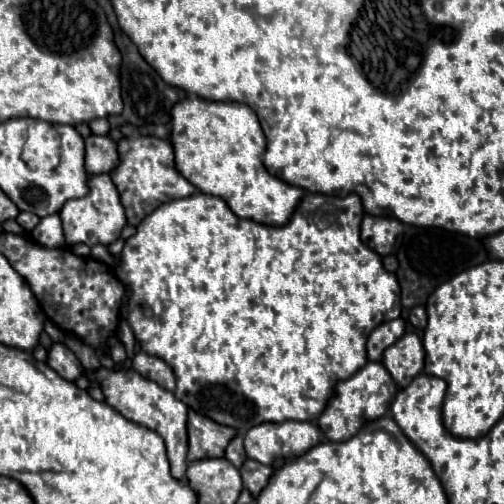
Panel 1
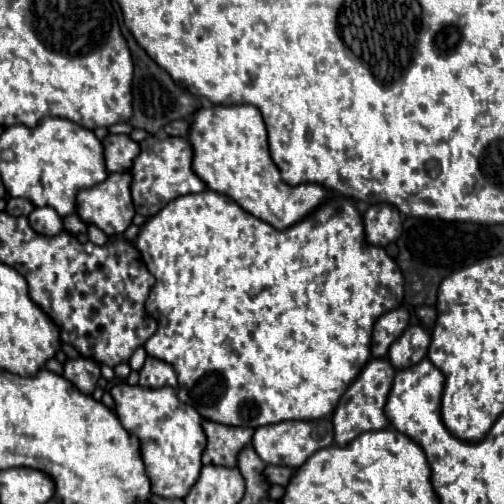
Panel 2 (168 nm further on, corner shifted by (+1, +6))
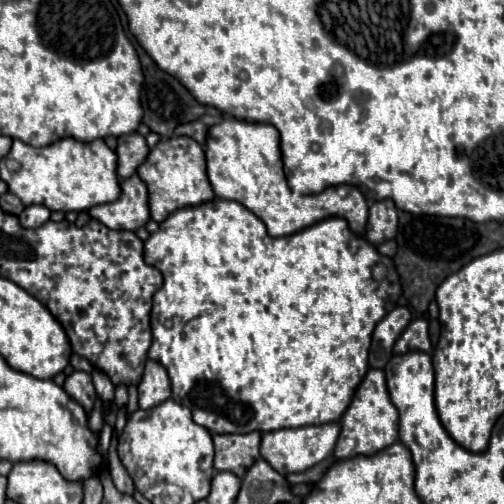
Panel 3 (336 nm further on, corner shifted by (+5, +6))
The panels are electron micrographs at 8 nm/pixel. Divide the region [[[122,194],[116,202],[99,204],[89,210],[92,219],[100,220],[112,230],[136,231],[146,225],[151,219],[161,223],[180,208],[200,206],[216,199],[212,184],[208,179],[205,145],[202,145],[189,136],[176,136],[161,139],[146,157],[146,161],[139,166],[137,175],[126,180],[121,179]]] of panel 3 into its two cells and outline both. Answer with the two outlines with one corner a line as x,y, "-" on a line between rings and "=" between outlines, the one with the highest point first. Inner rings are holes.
189,136
161,139
139,166
137,175
147,184
151,219
161,223
180,208
200,206
216,199
208,179
205,145
=
132,175
126,180
121,179
121,187
122,194
119,200
94,206
94,208
89,210
89,215
92,219
100,220
112,230
136,231
151,220
147,184
140,179
140,176

